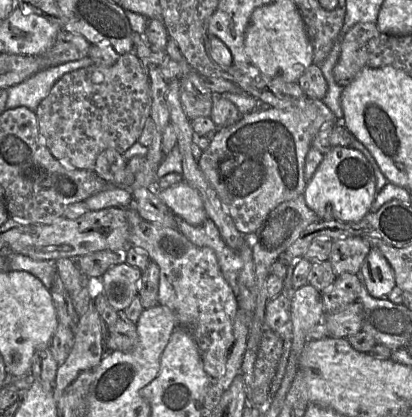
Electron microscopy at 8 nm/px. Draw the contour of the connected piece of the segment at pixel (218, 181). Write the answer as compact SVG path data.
M305 96L297 105L286 109L260 106L243 114L236 123L218 128L210 136L209 146L202 151L199 166L241 233L255 233L275 207L303 194L308 182L304 175L305 159L312 140L324 123L343 120L344 117L338 119L322 100Z

